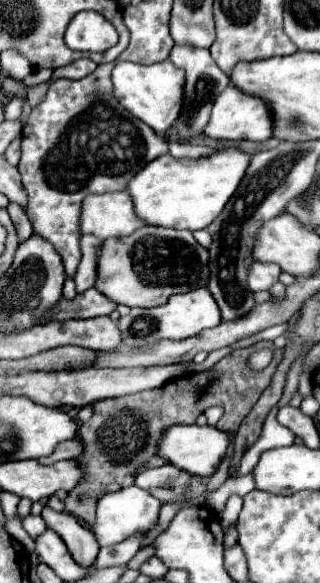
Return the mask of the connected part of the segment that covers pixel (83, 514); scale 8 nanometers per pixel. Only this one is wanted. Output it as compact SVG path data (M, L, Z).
M260 341L260 347L274 349L274 361L270 367L262 373L254 373L248 369L248 357L254 353L254 345L248 349L234 349L230 355L220 359L210 369L190 373L184 377L178 377L164 387L152 389L152 391L140 391L134 395L122 395L114 399L102 399L92 403L94 415L90 421L86 421L80 429L80 443L82 443L82 455L78 459L72 459L82 467L82 483L74 487L74 491L66 497L66 511L74 517L86 521L88 525L94 525L96 519L96 503L104 495L106 487L110 483L116 483L120 487L128 487L134 483L138 471L144 471L146 467L158 467L164 465L166 459L158 455L158 443L162 437L162 431L172 425L188 425L196 423L198 415L202 415L208 407L220 405L224 409L224 415L220 419L220 427L224 431L236 431L242 423L242 419L250 413L254 403L264 391L264 385L268 387L272 381L272 375L282 361L284 349L278 349L272 341Z

